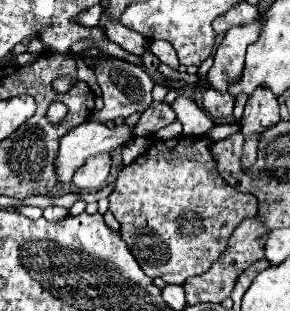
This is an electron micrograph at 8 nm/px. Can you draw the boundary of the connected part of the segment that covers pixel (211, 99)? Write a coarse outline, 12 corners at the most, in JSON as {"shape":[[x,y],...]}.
{"shape":[[203,92],[203,110],[215,120],[233,114],[229,94]]}

